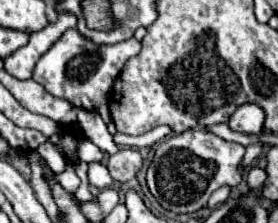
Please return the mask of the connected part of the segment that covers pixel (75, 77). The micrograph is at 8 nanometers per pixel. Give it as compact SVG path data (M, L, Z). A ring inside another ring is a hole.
M72 28L72 30L66 30L60 36L60 40L36 62L32 80L42 84L46 92L50 92L52 96L64 98L78 108L98 110L102 104L108 102L112 84L118 78L124 64L128 62L128 58L136 56L140 48L142 46L136 38L130 38L112 46L98 46L92 40L80 36L76 28Z

